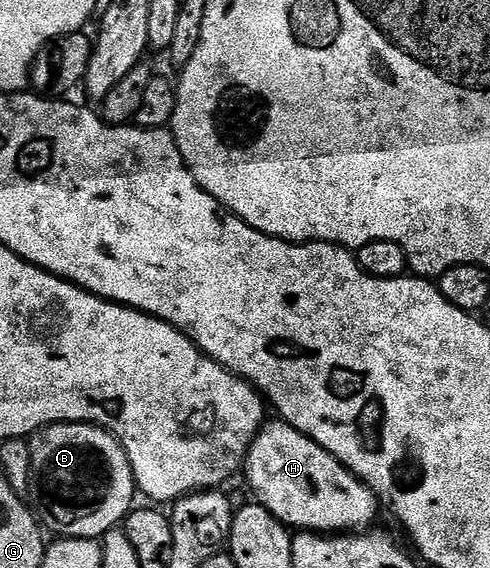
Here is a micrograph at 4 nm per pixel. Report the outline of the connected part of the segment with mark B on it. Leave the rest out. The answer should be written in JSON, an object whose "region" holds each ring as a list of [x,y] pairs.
{"region":[[[53,423],[49,427],[42,427],[41,430],[36,431],[34,435],[30,436],[29,442],[31,444],[29,496],[31,495],[32,499],[30,499],[30,502],[33,504],[34,514],[37,516],[40,524],[48,532],[51,530],[52,536],[64,539],[93,539],[99,541],[102,540],[107,532],[116,530],[126,520],[128,513],[133,510],[133,504],[136,502],[134,499],[135,495],[137,496],[137,488],[129,457],[123,452],[123,446],[116,441],[114,435],[110,435],[102,427],[96,427],[94,423]]]}

